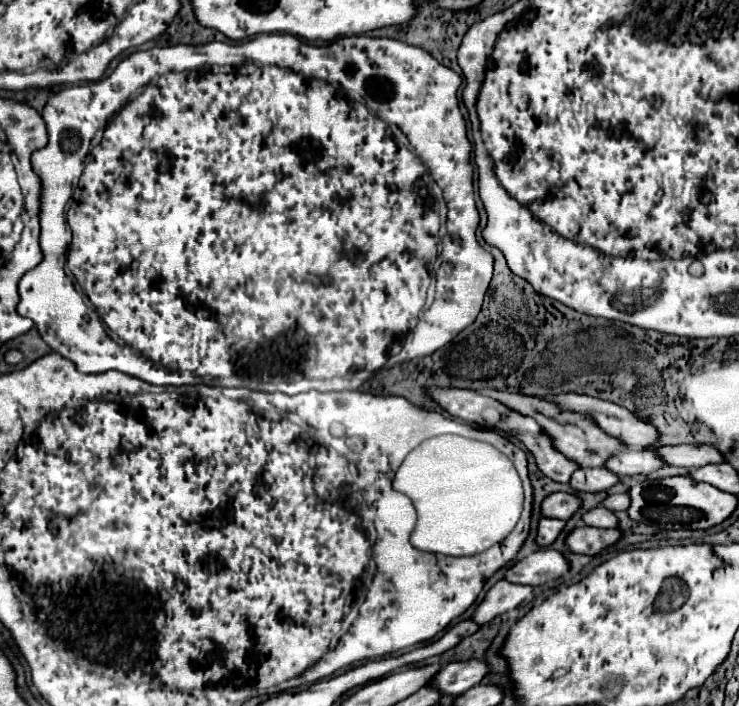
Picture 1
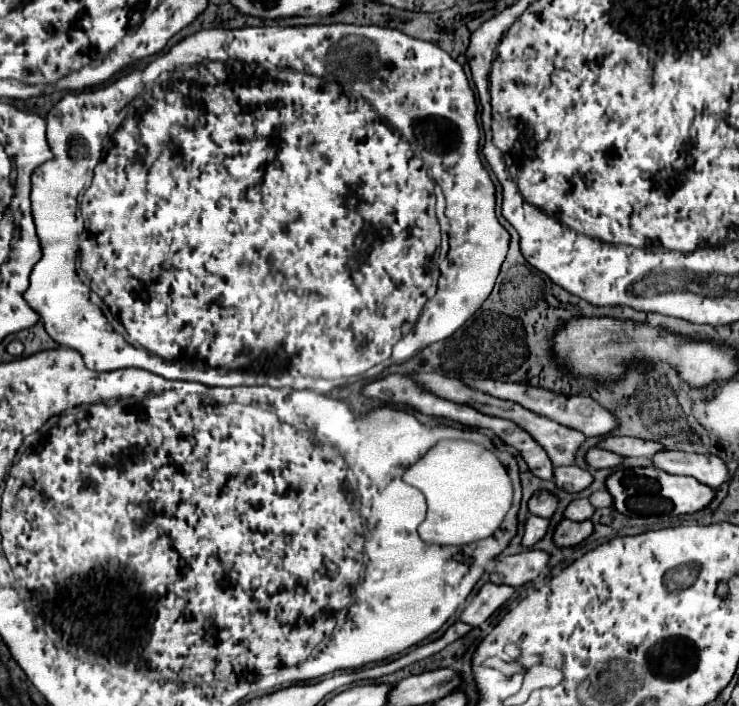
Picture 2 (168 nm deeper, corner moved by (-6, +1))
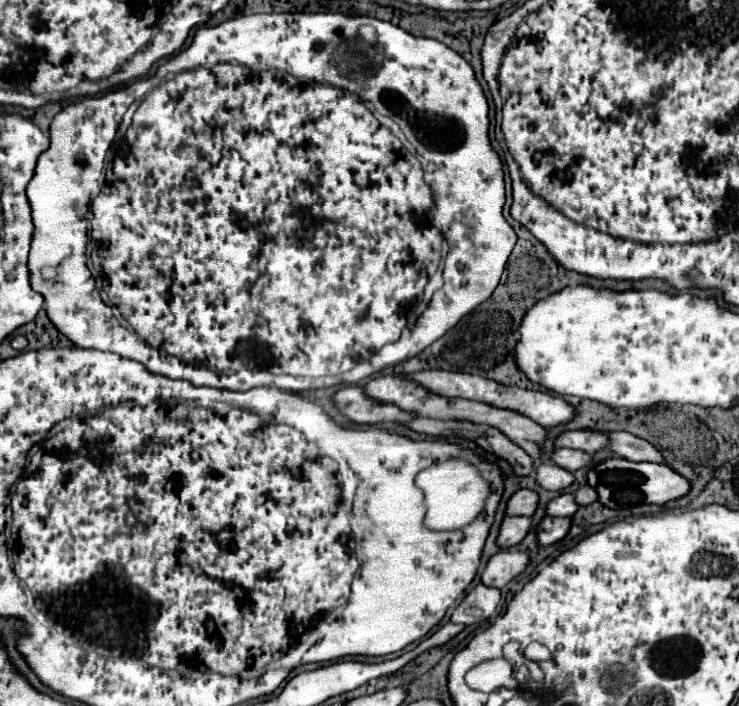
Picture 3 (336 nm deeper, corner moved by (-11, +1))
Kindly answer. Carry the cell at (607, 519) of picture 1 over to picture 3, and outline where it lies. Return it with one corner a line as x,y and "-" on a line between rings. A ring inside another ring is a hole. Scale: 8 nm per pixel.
563,493
563,495
557,495
555,499
551,499
545,507
545,513
551,515
551,517
573,517
573,513
577,511
577,503
575,503
575,497
569,495
569,493

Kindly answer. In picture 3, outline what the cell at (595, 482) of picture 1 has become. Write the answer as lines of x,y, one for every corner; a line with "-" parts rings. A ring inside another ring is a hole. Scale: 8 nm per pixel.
543,463
537,467
535,471
535,481
539,487
547,489
547,491
563,491
565,487
569,487
573,483
573,473
551,465
551,463

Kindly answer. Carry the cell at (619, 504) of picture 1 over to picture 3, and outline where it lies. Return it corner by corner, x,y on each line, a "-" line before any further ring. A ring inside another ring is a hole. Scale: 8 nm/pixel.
583,485
583,487
579,487
577,491
575,491
575,501
577,501
577,505
589,505
589,503
593,503
597,499
597,493
595,493
595,489
591,489
589,485

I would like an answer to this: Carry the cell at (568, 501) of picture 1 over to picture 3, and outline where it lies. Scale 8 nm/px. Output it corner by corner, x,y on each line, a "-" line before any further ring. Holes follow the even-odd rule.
519,489
509,497
507,507
505,507
505,515
507,517
511,517
511,515
531,517
535,509
537,509
537,493
529,491
529,489

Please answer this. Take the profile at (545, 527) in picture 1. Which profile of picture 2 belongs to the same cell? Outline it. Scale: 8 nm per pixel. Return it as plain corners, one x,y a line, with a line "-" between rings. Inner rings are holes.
530,515
528,521
526,521
526,533
524,533
522,545
524,545
524,547
536,545
540,539
544,539
544,535
548,533
548,527
550,527
550,521
548,521
548,519

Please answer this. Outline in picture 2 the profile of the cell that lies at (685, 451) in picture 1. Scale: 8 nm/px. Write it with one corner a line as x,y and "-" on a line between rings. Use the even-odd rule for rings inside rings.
608,437
606,441
600,443
600,447
624,457
654,457
654,453
668,451
662,443
632,439
632,437

